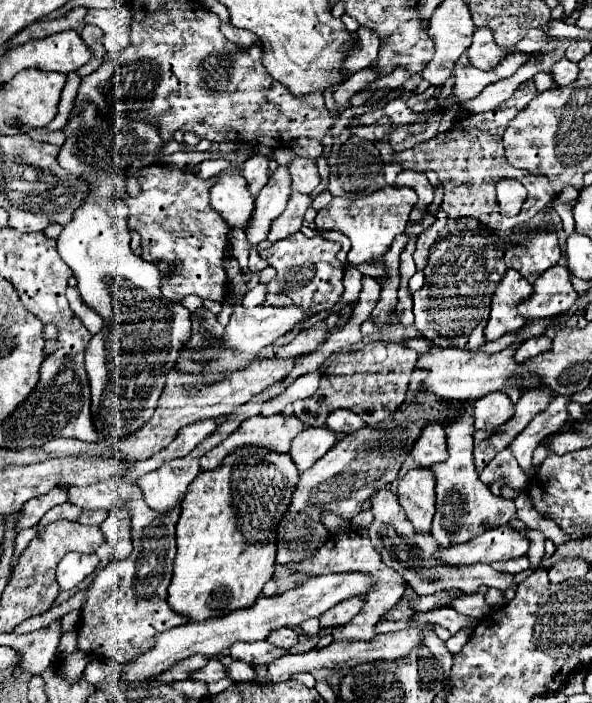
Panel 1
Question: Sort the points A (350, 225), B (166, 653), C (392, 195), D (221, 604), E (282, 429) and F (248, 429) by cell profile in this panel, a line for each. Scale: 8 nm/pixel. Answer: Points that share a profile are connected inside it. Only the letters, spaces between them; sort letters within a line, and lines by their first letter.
A C
B
D
E F

